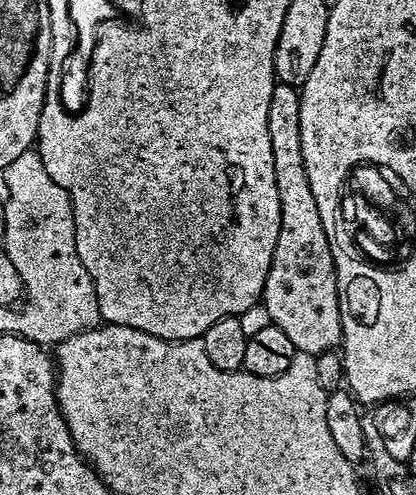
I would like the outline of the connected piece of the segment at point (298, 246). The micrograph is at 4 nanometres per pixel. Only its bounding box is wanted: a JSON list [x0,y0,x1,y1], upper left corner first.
[261,84,342,355]

